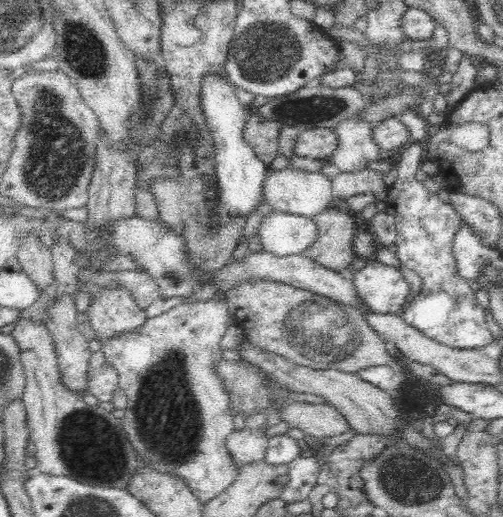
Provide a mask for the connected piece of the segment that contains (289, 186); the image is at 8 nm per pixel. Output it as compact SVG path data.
M287 167L274 172L267 171L263 179L263 197L274 212L313 218L329 208L333 193L330 179L322 172L308 173Z

